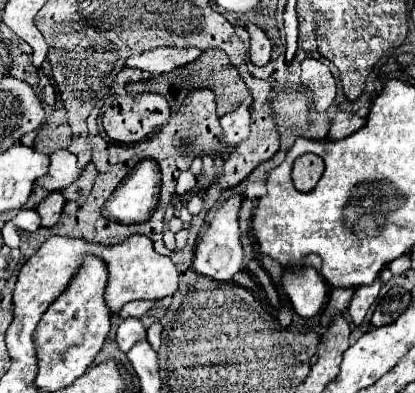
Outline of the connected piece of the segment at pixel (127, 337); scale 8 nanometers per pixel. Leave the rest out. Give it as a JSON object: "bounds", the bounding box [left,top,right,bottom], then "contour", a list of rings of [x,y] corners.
{"bounds":[115,318,145,352],"contour":[[[125,318],[117,328],[115,340],[123,352],[129,352],[129,348],[143,336],[145,336],[145,328],[141,326],[141,322],[137,318]]]}

